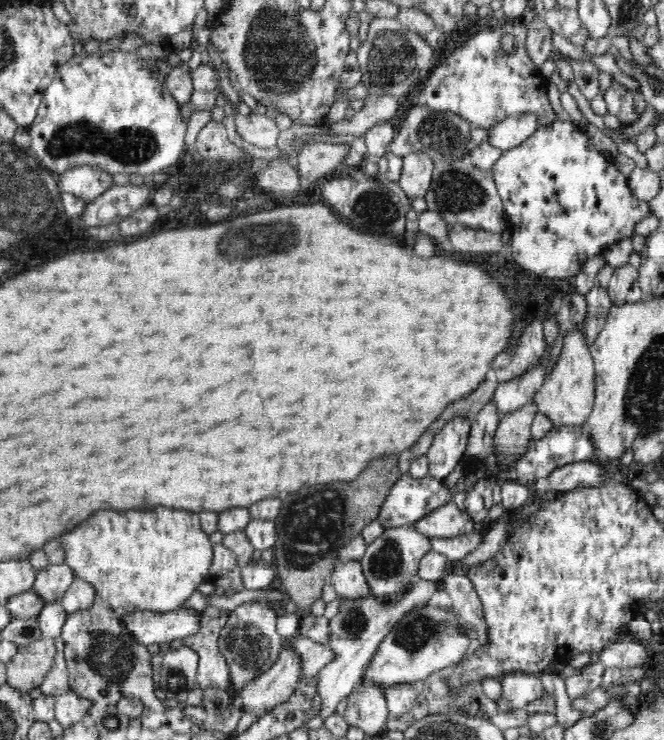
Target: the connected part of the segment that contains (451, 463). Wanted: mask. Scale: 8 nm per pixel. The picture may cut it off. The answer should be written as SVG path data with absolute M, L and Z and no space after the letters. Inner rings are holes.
M454 418L435 434L432 445L427 451L429 461L429 476L443 481L454 470L464 456L471 420Z

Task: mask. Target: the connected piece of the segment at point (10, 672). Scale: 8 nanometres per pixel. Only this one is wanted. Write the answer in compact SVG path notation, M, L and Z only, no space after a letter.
M41 635L40 638L19 647L19 651L6 664L7 683L26 693L40 688L44 676L54 662L54 641L54 638Z

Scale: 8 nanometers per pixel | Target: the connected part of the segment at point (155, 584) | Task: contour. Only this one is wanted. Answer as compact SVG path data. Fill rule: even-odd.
M156 506L150 512L100 510L94 516L80 522L68 534L62 534L60 540L66 551L66 565L74 572L74 577L94 587L97 601L103 602L113 612L123 614L136 611L169 613L179 609L197 590L198 584L206 582L213 558L212 543L208 535L202 532L198 514L170 510L164 506Z

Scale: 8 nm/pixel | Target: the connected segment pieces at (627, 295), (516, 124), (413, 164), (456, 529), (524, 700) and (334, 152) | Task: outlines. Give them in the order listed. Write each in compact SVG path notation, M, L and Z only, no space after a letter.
M629 263L615 268L607 285L607 291L614 306L622 306L626 303L642 300L643 294L639 285L639 271Z
M536 115L509 116L487 129L486 144L502 152L510 150L522 144L534 132L536 126Z
M410 151L403 156L403 167L399 186L410 200L424 197L433 176L433 164L436 157L428 151Z
M452 502L436 508L424 519L417 520L414 527L424 536L446 538L470 534L475 530L474 523L476 522L464 510Z
M514 672L499 678L501 681L501 697L497 700L502 712L512 712L525 708L530 702L544 696L544 683L539 674Z
M308 142L304 144L296 156L296 173L303 186L324 178L335 167L344 162L349 154L350 146L331 145L322 142Z

